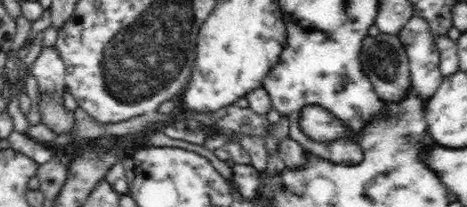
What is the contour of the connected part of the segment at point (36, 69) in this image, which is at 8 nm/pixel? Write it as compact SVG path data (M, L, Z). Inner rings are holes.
M44 47L39 58L31 65L31 74L40 90L40 123L46 125L57 135L70 133L74 128L74 111L68 111L63 102L67 91L65 82L67 73L64 61L56 47Z

